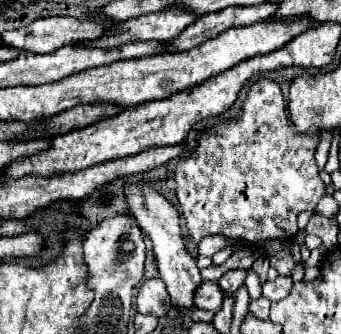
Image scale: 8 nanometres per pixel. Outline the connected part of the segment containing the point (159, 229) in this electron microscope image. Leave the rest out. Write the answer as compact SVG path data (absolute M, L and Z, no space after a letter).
M128 184L124 186L126 202L130 208L130 214L136 218L138 226L150 236L154 244L154 254L158 260L158 270L162 274L162 280L166 284L166 290L172 298L172 304L176 306L186 306L194 308L194 290L198 288L200 280L200 270L196 266L196 260L186 252L182 232L180 232L180 214L178 210L154 188L144 186L144 184Z

